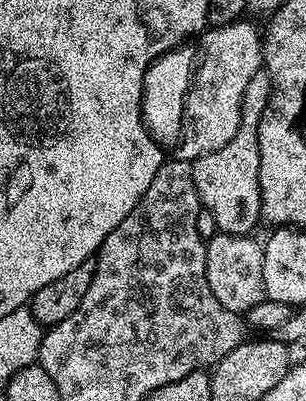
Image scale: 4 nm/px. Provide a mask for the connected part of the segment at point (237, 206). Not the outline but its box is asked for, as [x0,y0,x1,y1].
[191,70,272,236]

